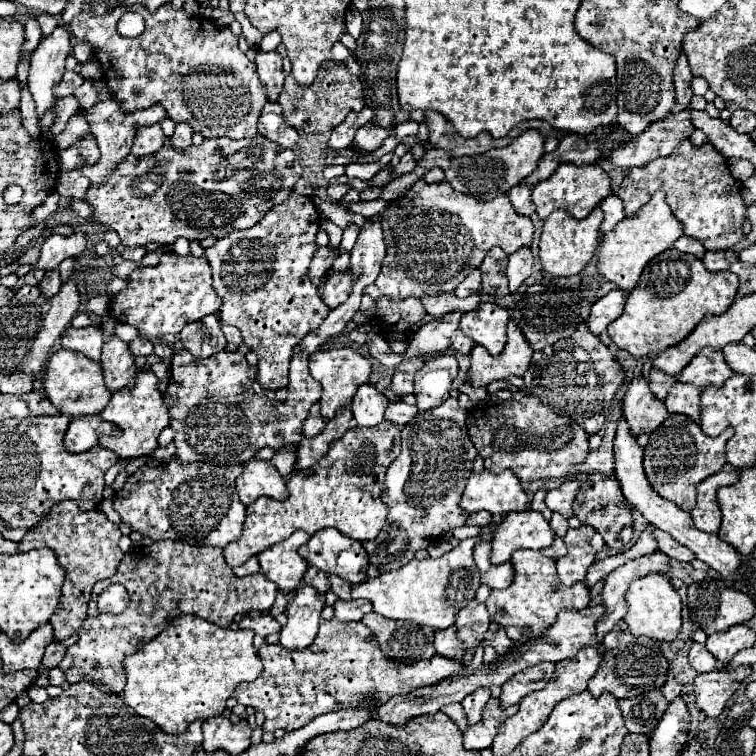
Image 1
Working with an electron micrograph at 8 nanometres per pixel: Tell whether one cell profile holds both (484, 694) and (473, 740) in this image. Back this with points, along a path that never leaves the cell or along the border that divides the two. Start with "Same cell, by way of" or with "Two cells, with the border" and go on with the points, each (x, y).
Two cells, with the border (470, 726), (474, 725), (475, 723), (478, 723), (483, 718), (485, 707), (488, 706), (489, 699), (492, 699)

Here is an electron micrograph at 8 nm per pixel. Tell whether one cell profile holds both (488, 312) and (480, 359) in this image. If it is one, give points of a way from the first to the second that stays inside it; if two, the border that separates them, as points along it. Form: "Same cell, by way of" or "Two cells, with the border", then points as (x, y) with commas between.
Two cells, with the border (476, 344), (482, 345), (489, 352), (489, 355), (499, 355), (507, 342), (508, 322), (510, 320)

